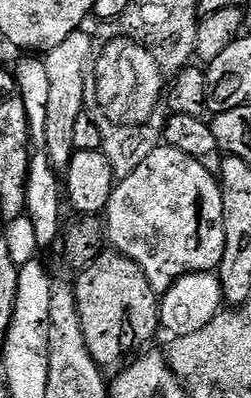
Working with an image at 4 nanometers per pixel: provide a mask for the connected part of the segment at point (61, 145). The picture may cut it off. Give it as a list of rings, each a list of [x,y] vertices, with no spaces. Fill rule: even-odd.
[[[80,28],[70,34],[70,36],[57,48],[46,51],[45,61],[49,72],[49,106],[48,116],[45,123],[45,140],[42,149],[46,151],[48,159],[55,170],[66,171],[71,163],[72,156],[76,149],[73,144],[73,132],[77,128],[77,116],[85,112],[83,97],[85,96],[85,76],[91,65],[91,47],[93,38],[90,33],[86,34],[86,29]]]

